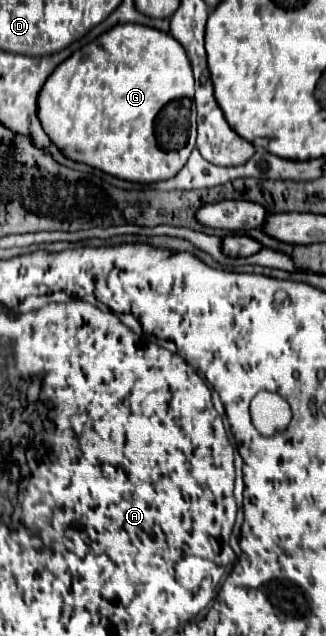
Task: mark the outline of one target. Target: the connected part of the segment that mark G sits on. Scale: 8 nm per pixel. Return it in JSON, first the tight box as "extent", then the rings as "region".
{"extent":[39,24,197,184],"region":[[[119,24],[55,68],[55,74],[47,78],[39,92],[39,120],[49,138],[71,160],[79,160],[121,180],[153,184],[175,176],[195,146],[197,114],[193,94],[195,82],[189,58],[171,34],[141,24]]]}

